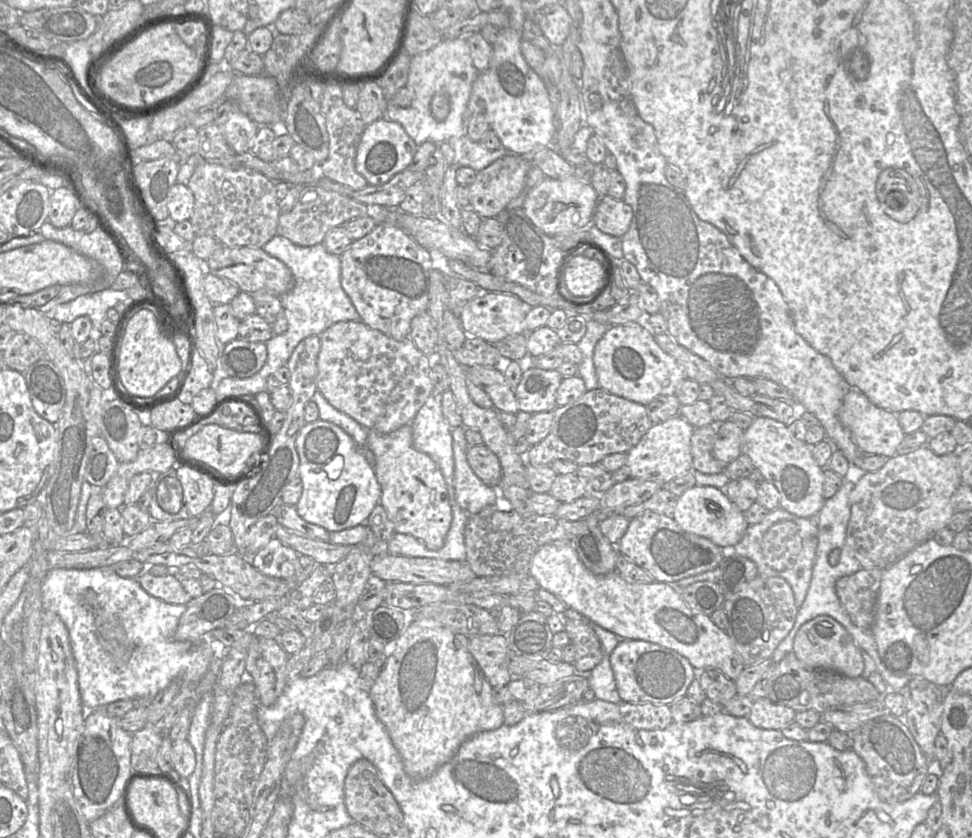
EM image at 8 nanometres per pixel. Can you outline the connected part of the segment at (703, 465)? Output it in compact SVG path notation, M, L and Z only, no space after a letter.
M707 425L694 429L691 437L691 454L693 470L704 474L718 474L725 471L725 463L713 456L716 441L716 425Z

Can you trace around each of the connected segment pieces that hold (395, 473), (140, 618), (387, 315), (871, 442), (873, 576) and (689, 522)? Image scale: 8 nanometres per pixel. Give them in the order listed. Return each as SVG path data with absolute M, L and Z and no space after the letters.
M406 424L389 434L368 430L367 445L376 459L374 470L381 486L380 504L393 522L395 532L414 536L430 550L441 549L453 519L448 487L436 462L414 446L411 424Z
M110 566L91 569L53 569L42 585L42 609L59 616L69 631L83 705L99 709L123 699L149 701L174 679L195 685L205 675L211 660L225 653L212 638L177 641L174 633L186 605L166 603L148 594L137 578L123 578Z
M378 223L365 237L353 241L340 255L340 260L342 288L360 315L361 322L397 341L409 339L412 319L421 312L427 311L430 272L434 268L439 268L440 257L432 255L401 228L392 224Z
M850 388L838 413L841 423L850 430L853 441L862 455L881 455L891 458L900 451L905 437L896 413L874 404L864 393Z
M862 568L836 581L836 594L852 623L872 630L883 569Z
M695 485L677 498L674 521L686 532L704 537L729 551L743 537L749 524L741 512L724 493L724 489Z

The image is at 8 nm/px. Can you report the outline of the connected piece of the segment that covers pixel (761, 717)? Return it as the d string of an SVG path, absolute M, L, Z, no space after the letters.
M768 698L753 702L749 721L756 727L772 730L783 730L795 722L796 711L790 707L777 704Z

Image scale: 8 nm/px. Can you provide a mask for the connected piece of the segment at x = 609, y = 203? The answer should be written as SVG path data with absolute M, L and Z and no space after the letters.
M606 195L600 197L591 223L608 235L622 238L628 232L632 219L630 205Z

